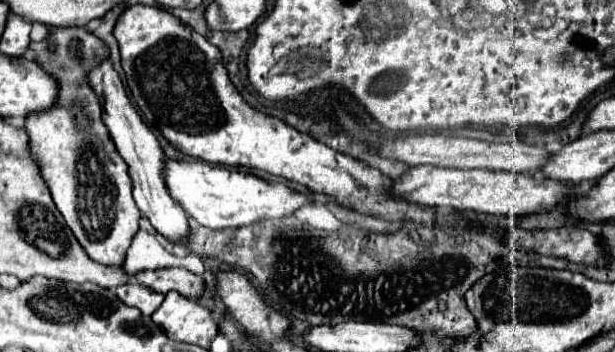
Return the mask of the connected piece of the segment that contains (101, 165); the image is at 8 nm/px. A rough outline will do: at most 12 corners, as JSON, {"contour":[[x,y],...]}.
{"contour":[[84,27],[32,41],[58,81],[26,117],[30,157],[86,253],[122,265],[138,231],[128,165],[88,73]]}

